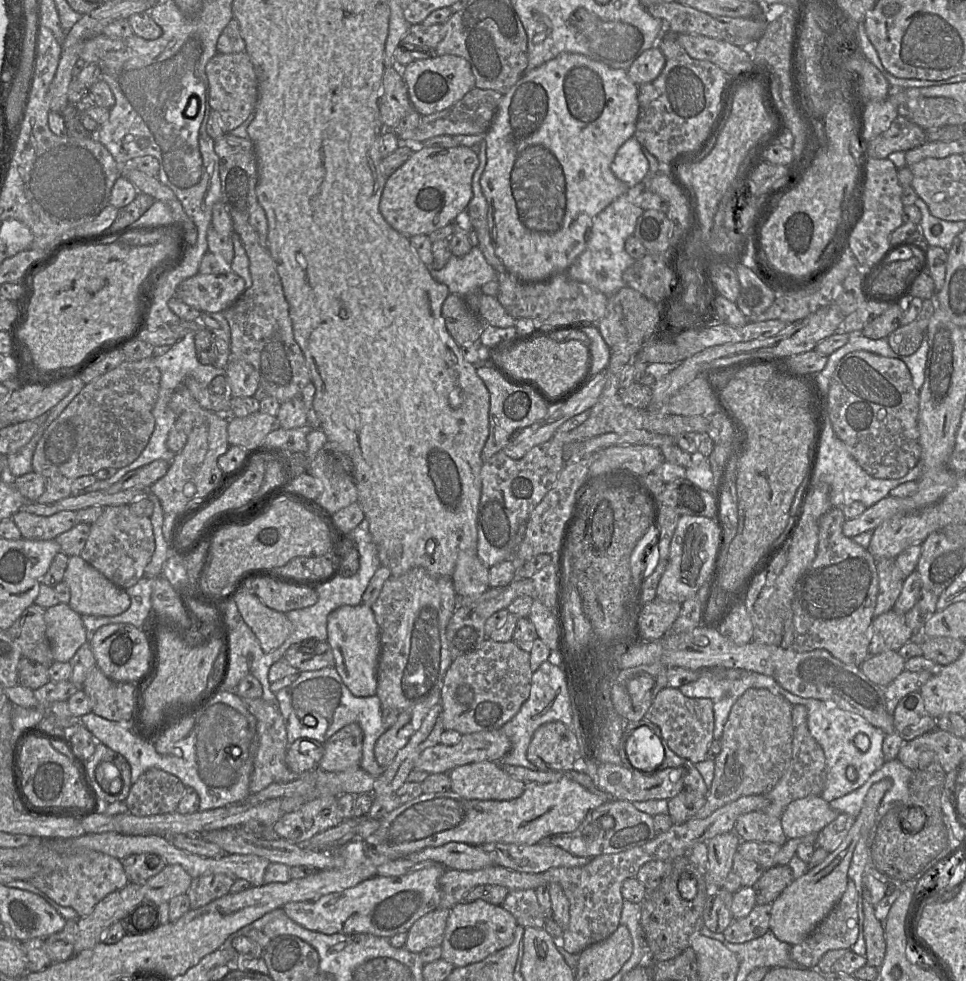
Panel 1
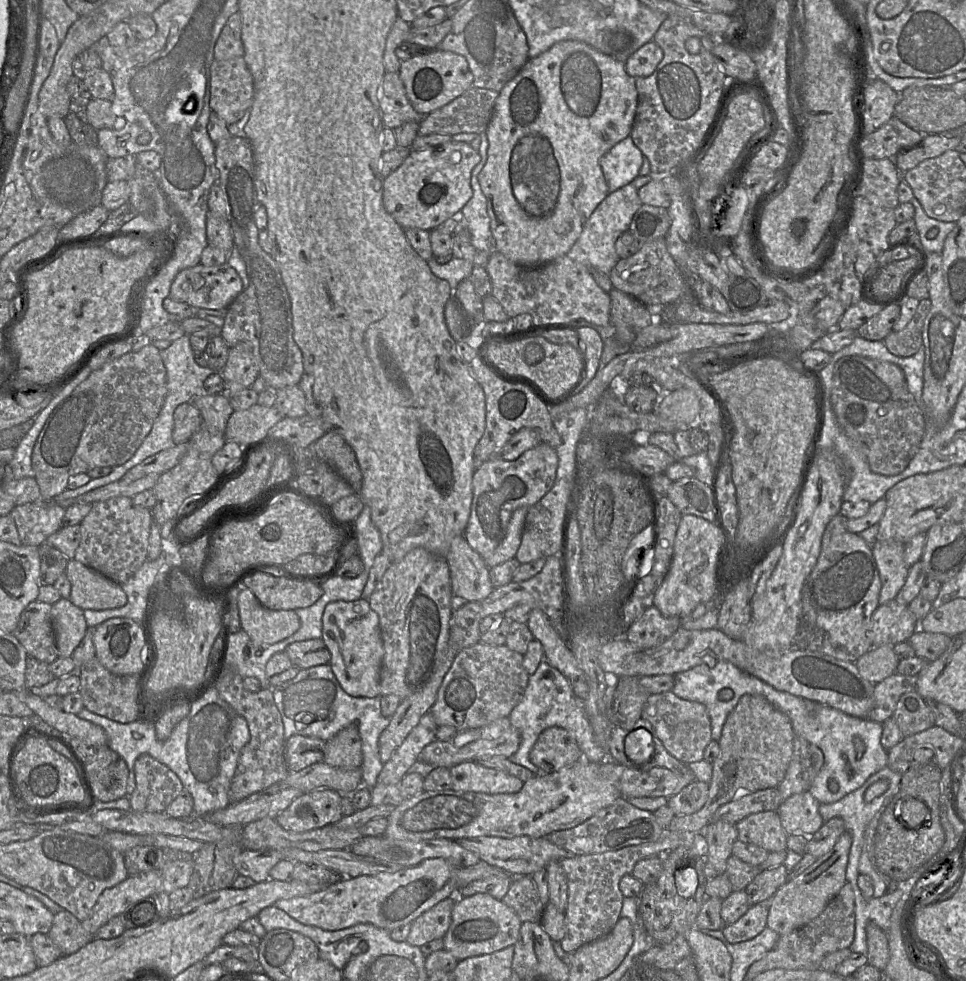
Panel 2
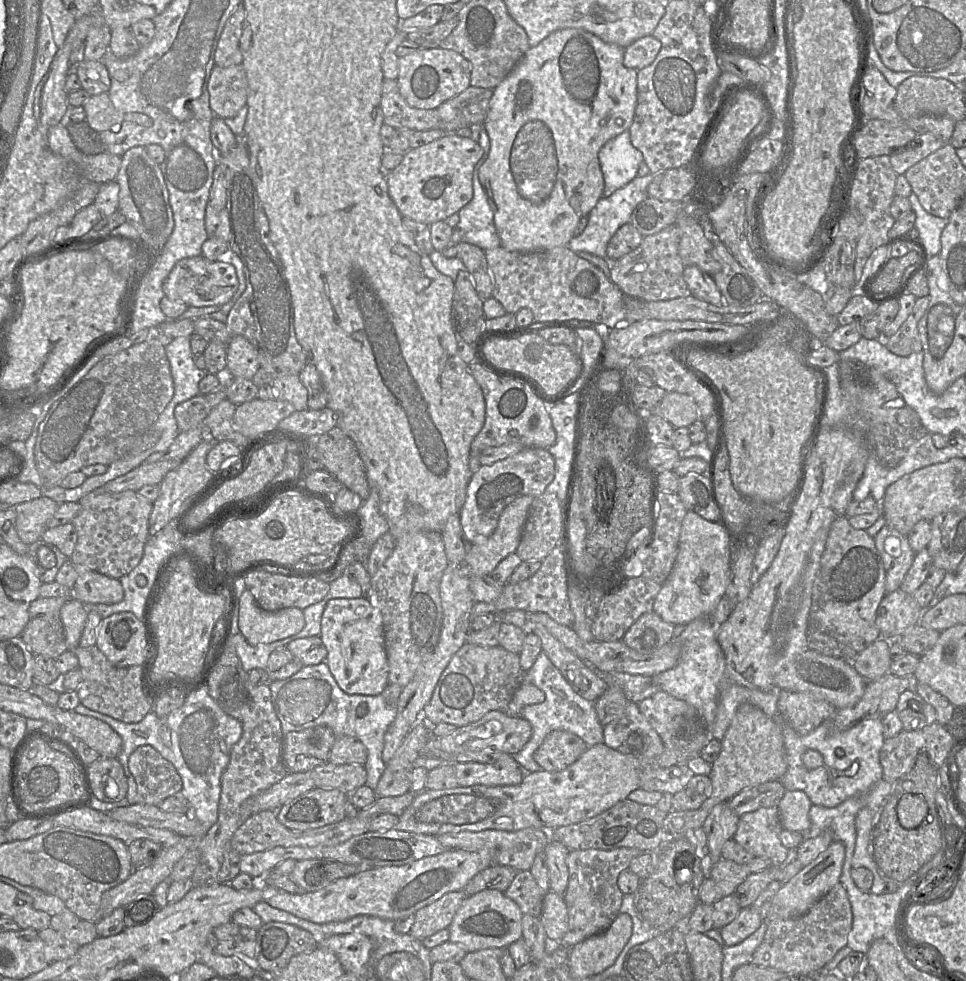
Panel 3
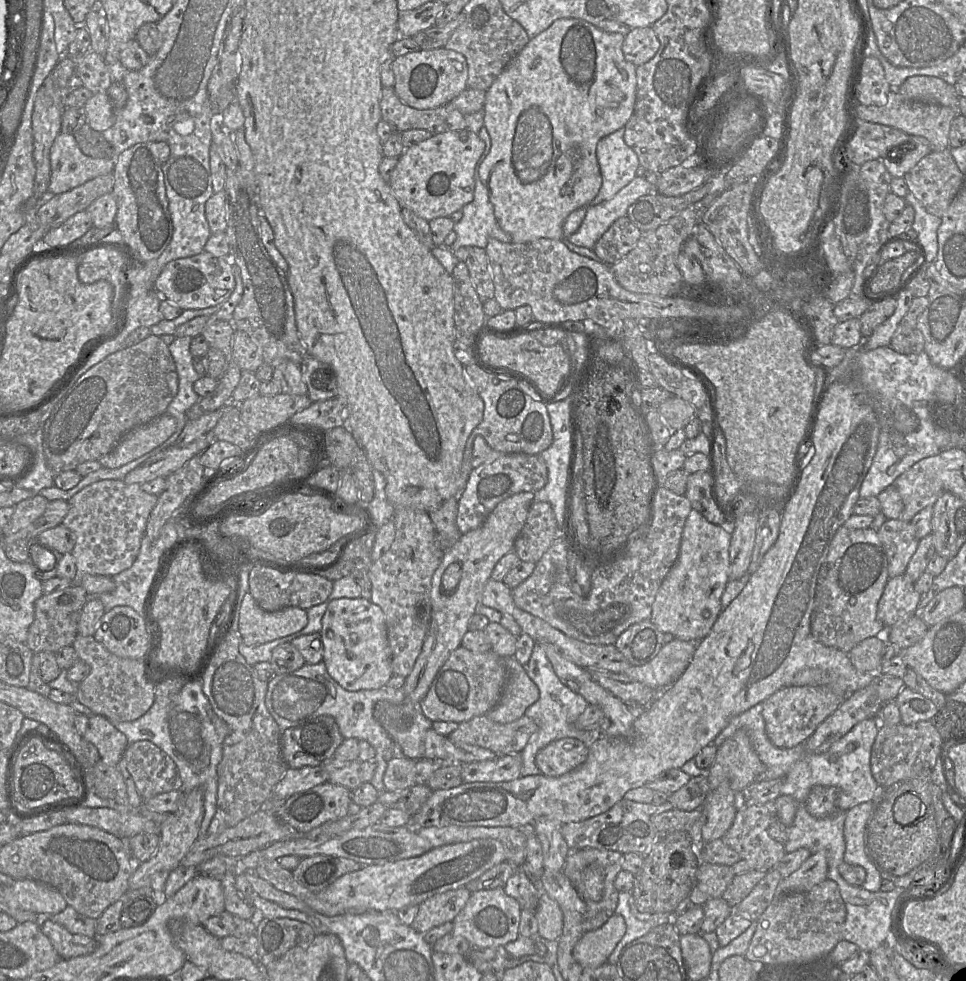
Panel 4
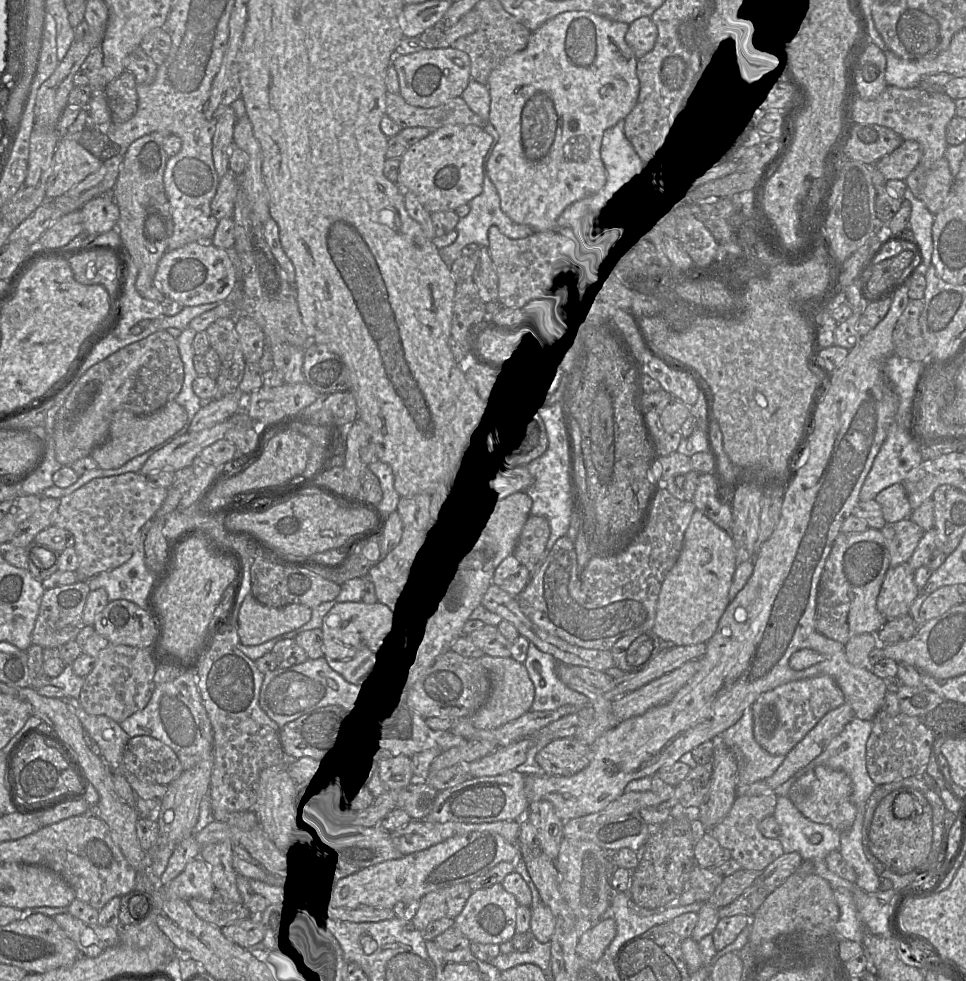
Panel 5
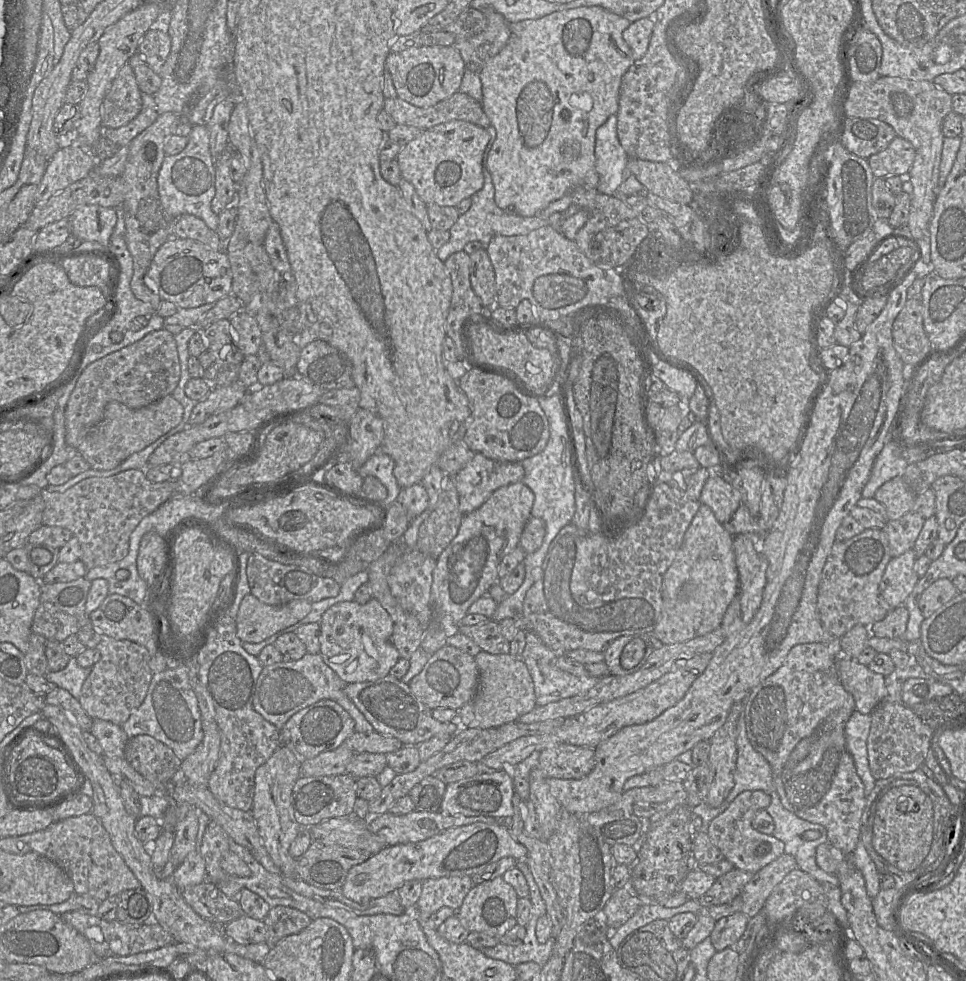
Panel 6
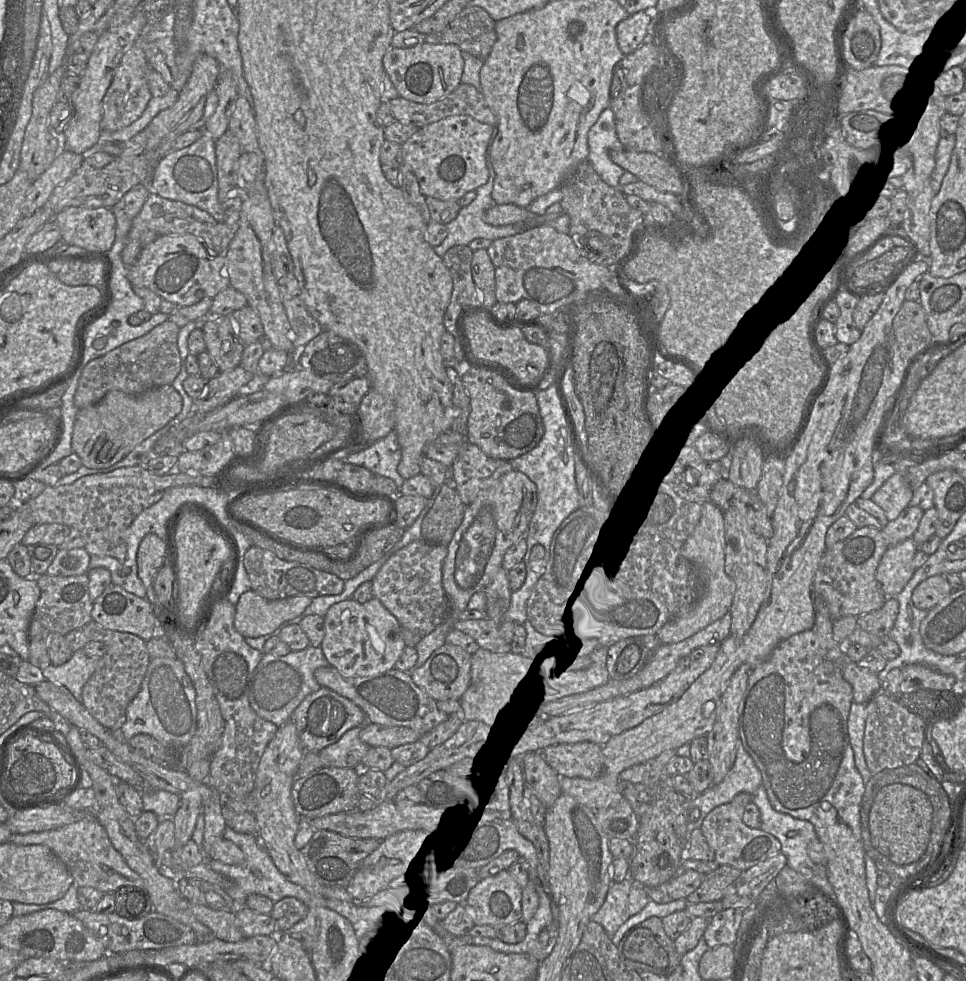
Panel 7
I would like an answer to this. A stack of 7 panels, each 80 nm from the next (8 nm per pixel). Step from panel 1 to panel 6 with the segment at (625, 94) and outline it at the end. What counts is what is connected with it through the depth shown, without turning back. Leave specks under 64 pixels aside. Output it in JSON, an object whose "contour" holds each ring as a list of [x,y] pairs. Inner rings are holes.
{"contour":[[[582,6],[509,24],[508,42],[479,73],[482,107],[496,130],[487,169],[495,188],[494,200],[500,209],[534,216],[574,187],[597,187],[595,134],[609,116],[616,115],[622,77],[635,61],[622,36],[630,23],[602,7]]]}

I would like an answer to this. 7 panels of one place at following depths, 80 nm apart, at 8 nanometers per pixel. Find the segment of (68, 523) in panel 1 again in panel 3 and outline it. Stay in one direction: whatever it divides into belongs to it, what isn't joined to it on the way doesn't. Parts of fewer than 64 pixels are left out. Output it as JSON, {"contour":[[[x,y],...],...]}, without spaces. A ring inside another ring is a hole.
{"contour":[[[48,497],[24,502],[15,506],[16,529],[20,540],[27,546],[41,539],[47,521],[55,514],[58,503]]]}

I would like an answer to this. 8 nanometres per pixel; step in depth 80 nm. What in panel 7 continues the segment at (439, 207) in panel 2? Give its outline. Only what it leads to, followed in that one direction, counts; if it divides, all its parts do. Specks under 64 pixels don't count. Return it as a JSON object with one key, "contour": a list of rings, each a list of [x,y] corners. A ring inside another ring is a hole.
{"contour":[[[467,115],[443,118],[416,130],[401,145],[400,161],[411,167],[425,197],[459,200],[488,181],[486,150],[493,129]]]}

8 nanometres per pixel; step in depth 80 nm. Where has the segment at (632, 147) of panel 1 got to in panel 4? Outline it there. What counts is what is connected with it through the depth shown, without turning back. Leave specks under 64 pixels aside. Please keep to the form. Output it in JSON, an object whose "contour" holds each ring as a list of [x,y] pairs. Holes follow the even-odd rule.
{"contour":[[[624,127],[603,137],[597,144],[596,157],[602,185],[590,205],[612,198],[636,176],[640,166],[637,154],[624,141]]]}

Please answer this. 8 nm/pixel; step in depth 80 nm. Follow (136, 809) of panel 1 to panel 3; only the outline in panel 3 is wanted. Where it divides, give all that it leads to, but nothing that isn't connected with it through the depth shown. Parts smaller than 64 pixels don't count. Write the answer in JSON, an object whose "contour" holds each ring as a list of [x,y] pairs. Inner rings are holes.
{"contour":[[[151,745],[137,747],[129,757],[128,766],[136,782],[136,803],[138,804],[159,806],[165,798],[183,788],[182,778],[176,768]]]}

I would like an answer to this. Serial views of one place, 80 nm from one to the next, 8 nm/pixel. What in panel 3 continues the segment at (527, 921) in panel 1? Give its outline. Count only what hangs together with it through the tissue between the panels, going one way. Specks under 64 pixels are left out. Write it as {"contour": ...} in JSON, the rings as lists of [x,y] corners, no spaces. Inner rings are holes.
{"contour":[[[520,871],[504,894],[513,900],[523,915],[540,917],[545,894],[538,886],[531,871]]]}

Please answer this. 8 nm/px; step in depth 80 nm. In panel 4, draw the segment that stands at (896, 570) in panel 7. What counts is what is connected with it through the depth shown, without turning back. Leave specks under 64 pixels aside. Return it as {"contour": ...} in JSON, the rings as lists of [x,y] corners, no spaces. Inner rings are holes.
{"contour":[[[906,574],[890,578],[878,603],[877,616],[886,628],[917,615],[921,594]]]}

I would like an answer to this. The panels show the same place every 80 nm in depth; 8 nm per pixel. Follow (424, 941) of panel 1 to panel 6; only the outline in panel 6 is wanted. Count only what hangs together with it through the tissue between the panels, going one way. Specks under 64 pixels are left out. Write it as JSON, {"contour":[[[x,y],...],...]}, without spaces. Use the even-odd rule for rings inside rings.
{"contour":[[[470,876],[443,877],[422,881],[421,895],[411,912],[417,918],[423,919],[429,919],[442,907],[449,907],[457,912],[472,887],[474,885]]]}

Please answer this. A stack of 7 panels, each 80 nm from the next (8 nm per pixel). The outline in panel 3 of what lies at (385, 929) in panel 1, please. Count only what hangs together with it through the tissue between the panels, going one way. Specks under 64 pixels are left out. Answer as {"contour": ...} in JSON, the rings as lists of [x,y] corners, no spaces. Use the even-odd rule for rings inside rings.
{"contour":[[[447,849],[441,854],[424,857],[401,866],[370,868],[346,878],[340,878],[325,888],[303,894],[278,890],[265,901],[272,907],[289,912],[313,923],[341,922],[358,915],[399,920],[415,914],[447,893],[463,891],[478,873],[494,864],[489,851],[468,852]]]}

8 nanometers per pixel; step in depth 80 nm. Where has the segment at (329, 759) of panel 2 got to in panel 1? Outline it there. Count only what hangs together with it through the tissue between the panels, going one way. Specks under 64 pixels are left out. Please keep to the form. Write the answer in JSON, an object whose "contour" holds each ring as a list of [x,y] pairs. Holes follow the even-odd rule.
{"contour":[[[351,723],[323,743],[323,756],[318,768],[326,772],[343,772],[360,767],[363,731]]]}

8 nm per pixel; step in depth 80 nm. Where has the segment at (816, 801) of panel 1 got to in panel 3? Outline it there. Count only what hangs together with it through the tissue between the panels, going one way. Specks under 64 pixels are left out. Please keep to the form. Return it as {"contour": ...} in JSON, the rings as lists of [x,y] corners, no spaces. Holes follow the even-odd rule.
{"contour":[[[801,790],[785,791],[778,804],[783,829],[795,832],[807,831],[811,826],[809,810],[812,802]]]}

